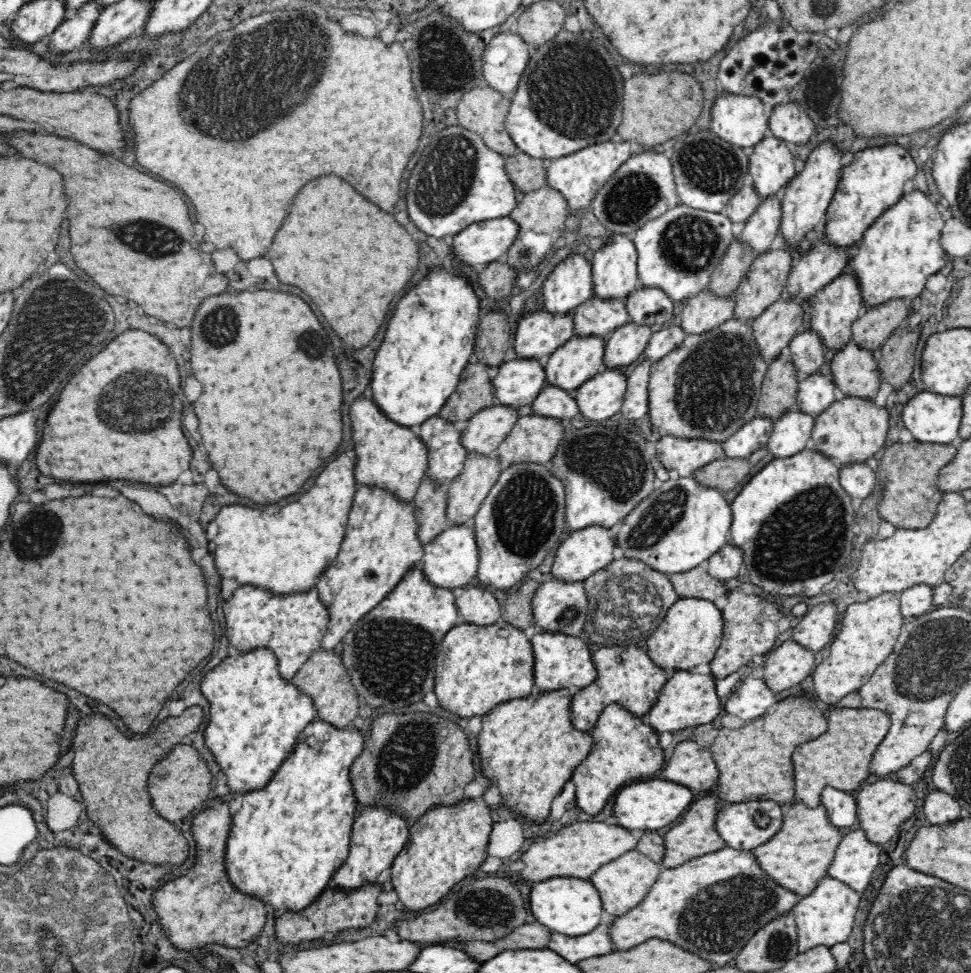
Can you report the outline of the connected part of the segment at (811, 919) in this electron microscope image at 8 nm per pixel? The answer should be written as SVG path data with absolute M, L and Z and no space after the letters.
M830 875L816 884L812 894L800 897L792 910L797 926L798 952L803 953L819 945L832 947L838 942L846 942L854 930L854 918L858 912L860 898L861 893Z

